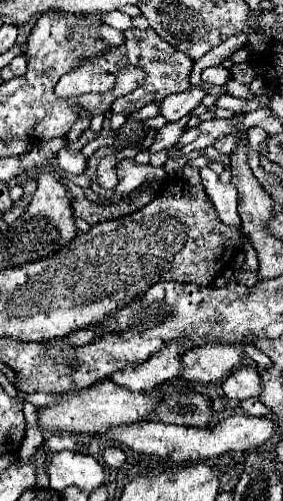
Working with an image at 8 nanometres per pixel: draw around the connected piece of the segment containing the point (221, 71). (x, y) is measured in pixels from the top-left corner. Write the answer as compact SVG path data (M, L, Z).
M211 66L211 68L205 68L201 78L209 84L215 84L215 86L223 86L227 80L229 80L229 70L223 68L223 66Z

